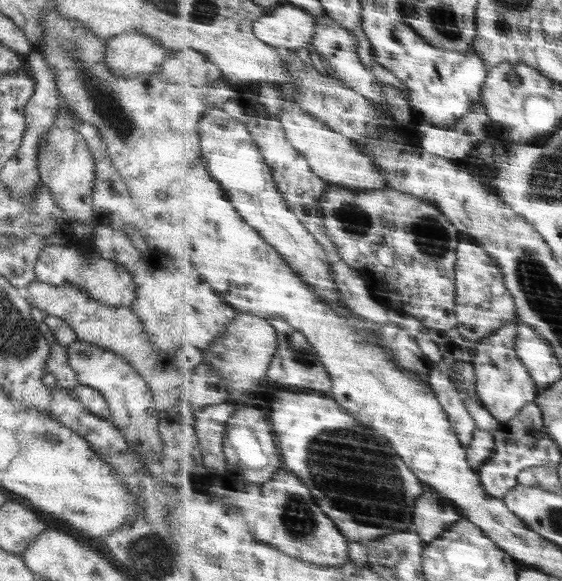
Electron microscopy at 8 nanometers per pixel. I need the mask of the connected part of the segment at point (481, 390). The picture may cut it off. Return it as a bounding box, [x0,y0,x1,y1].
[474,318,541,425]

